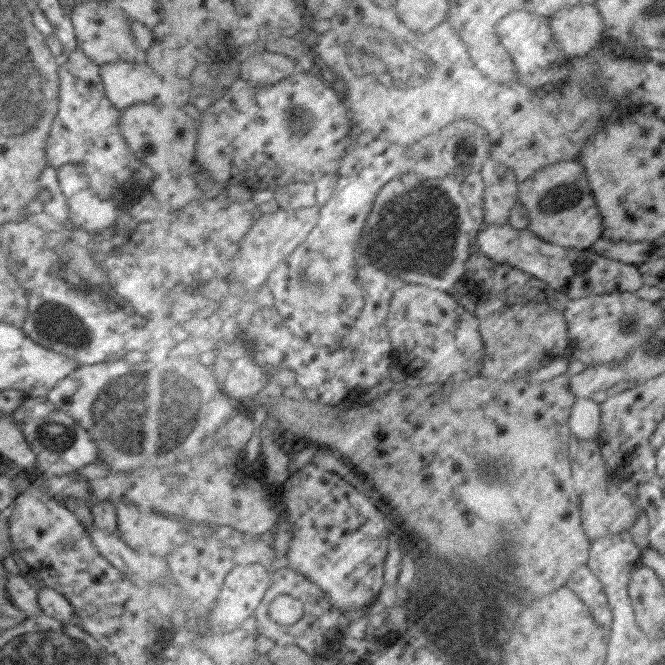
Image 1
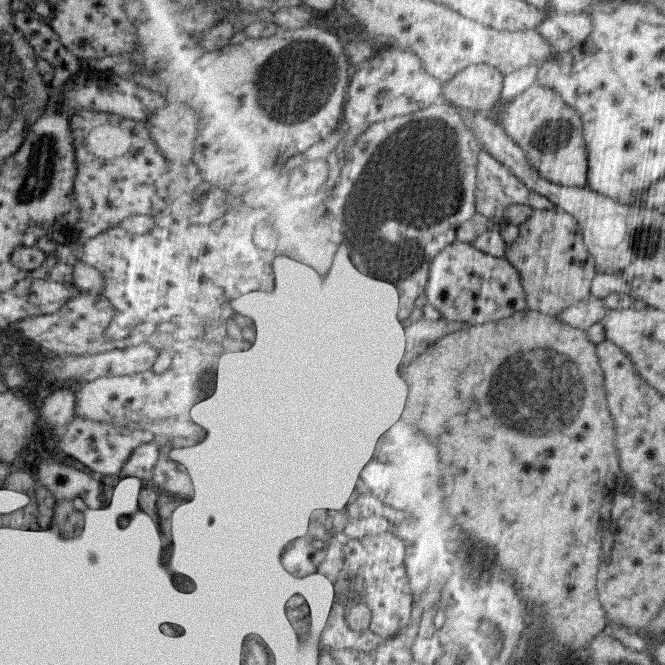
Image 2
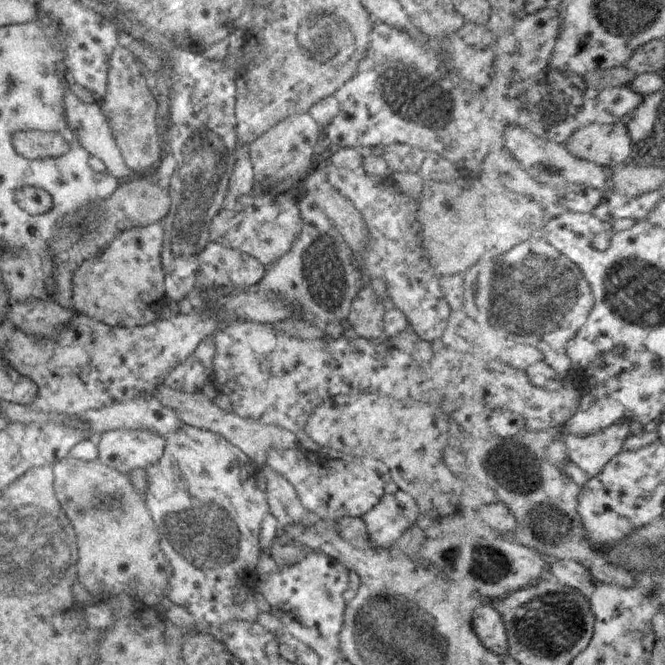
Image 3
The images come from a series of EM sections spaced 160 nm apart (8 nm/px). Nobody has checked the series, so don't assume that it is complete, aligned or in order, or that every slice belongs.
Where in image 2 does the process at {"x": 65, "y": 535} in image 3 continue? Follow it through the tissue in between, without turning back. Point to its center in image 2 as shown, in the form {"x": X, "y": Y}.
{"x": 659, "y": 443}

